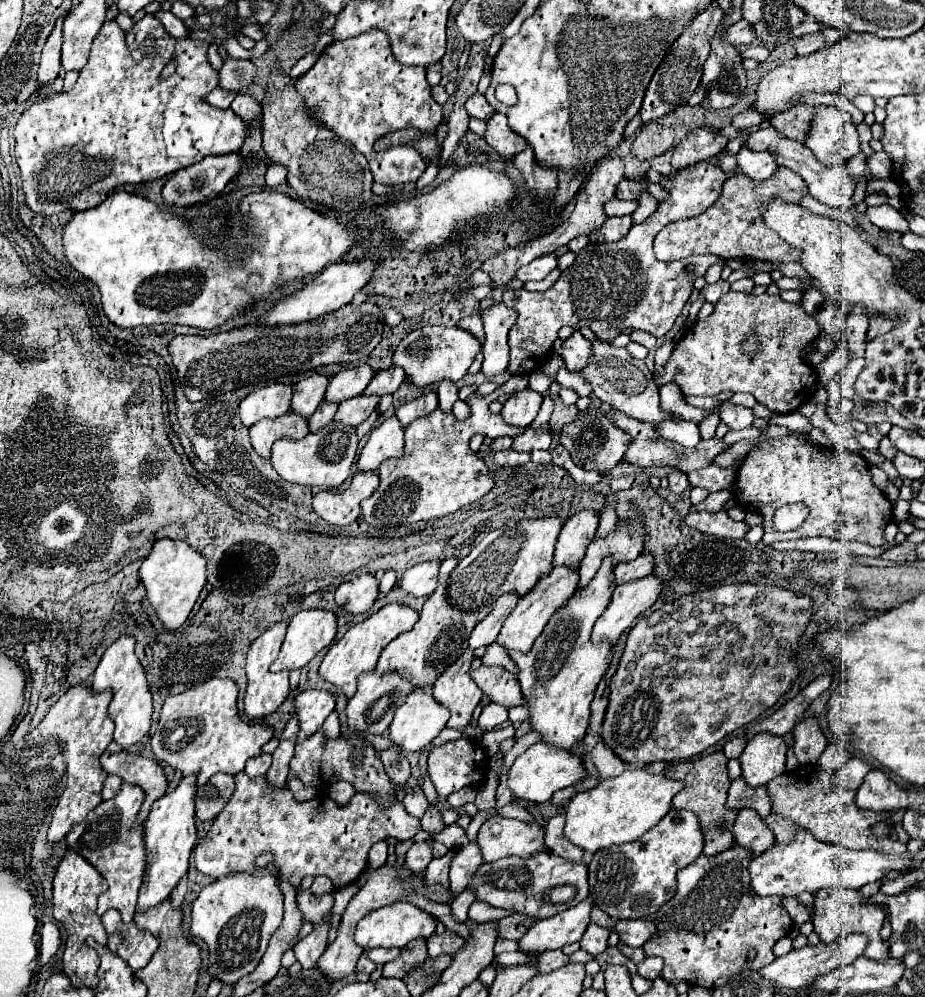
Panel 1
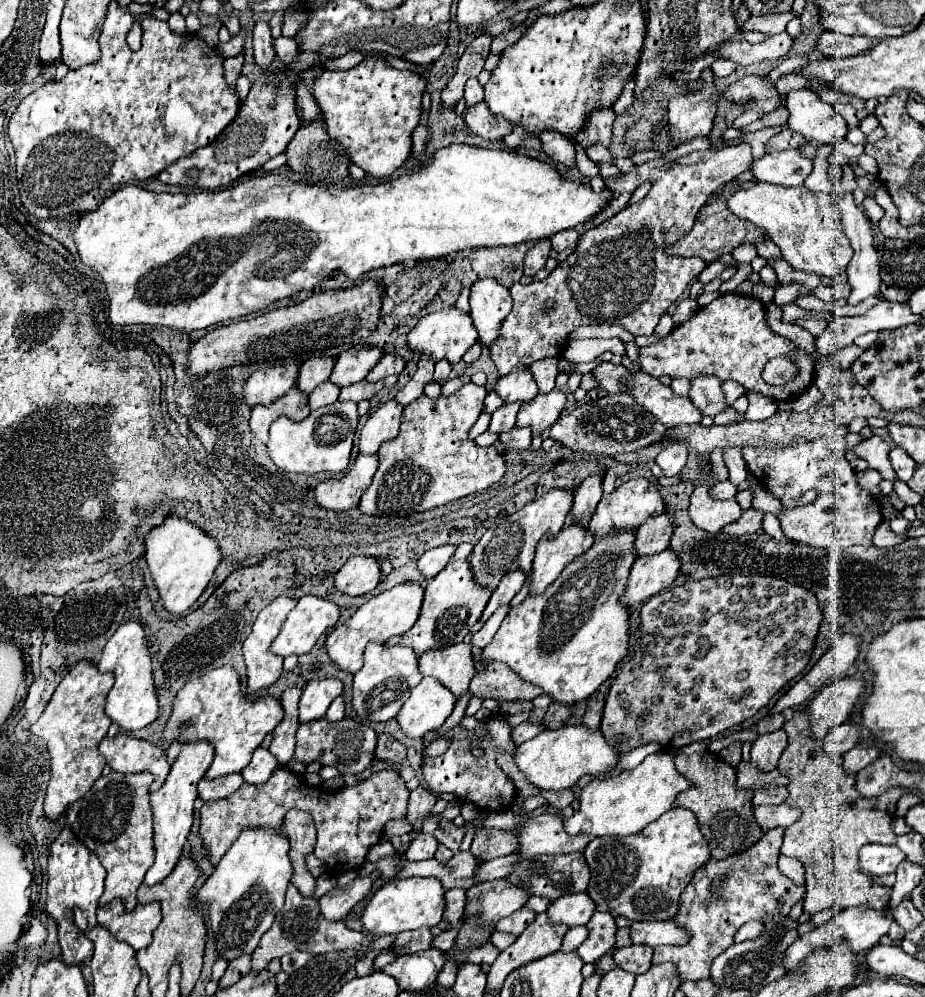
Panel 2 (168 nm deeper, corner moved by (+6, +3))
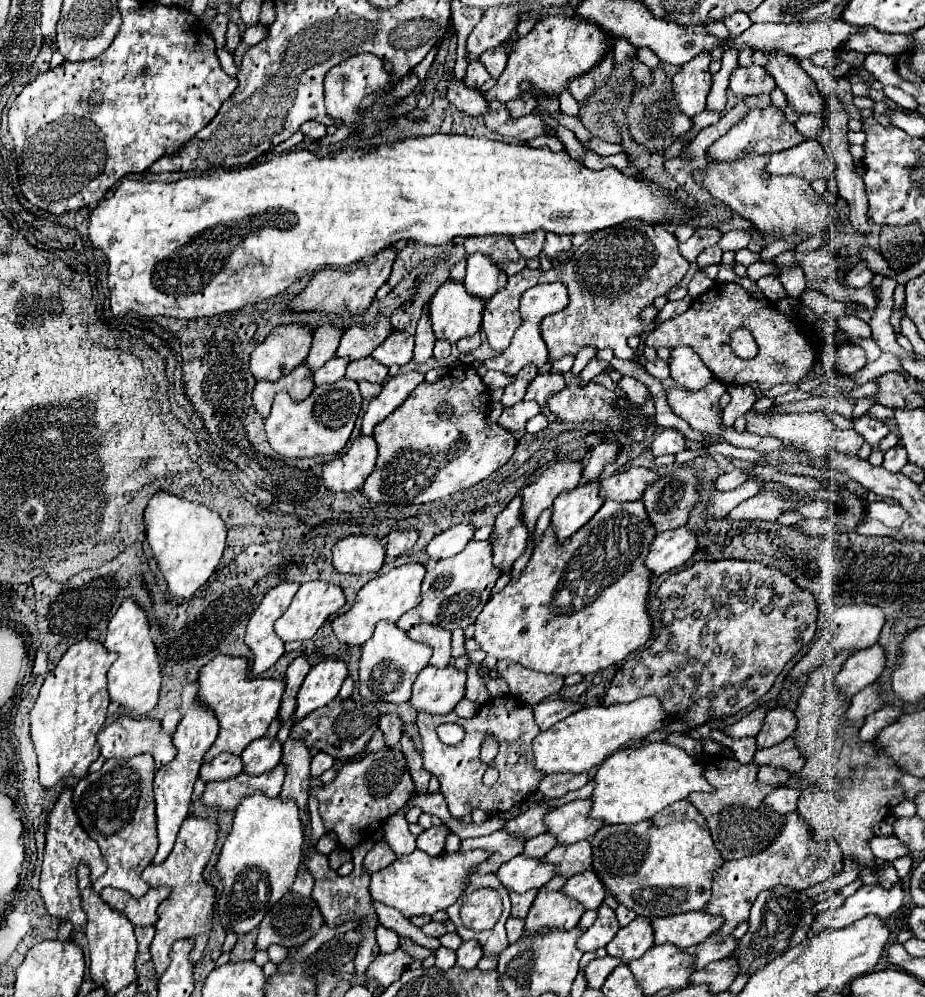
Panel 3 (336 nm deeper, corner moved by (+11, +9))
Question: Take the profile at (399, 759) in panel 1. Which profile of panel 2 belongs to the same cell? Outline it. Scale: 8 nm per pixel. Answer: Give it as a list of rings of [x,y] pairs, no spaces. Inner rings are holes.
[[[381,734],[377,740],[377,750],[375,750],[375,758],[387,764],[395,764],[399,766],[405,760],[405,746],[401,742],[397,742],[393,736],[389,734]]]

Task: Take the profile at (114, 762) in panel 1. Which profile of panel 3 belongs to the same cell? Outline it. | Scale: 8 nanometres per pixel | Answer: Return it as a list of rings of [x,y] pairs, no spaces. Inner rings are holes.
[[[120,714],[112,724],[108,724],[98,734],[98,744],[104,758],[132,758],[142,752],[150,752],[156,760],[156,768],[162,768],[164,764],[172,762],[176,756],[176,748],[172,744],[170,734],[166,734],[162,724],[152,718],[132,718],[132,716]]]

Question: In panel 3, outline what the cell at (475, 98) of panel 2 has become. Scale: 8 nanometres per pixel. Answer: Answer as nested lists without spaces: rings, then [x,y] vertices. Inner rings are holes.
[[[480,60],[470,62],[468,72],[466,72],[466,76],[464,76],[464,82],[466,82],[468,86],[472,86],[472,88],[480,88],[486,80],[490,80],[490,74],[486,72],[484,64],[482,64]]]

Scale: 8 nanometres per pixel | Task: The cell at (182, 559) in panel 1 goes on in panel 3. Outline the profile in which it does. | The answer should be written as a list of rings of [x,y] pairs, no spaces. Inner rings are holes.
[[[156,492],[144,512],[146,536],[160,572],[168,582],[168,590],[174,598],[190,598],[216,570],[226,540],[226,526],[218,512],[212,508],[190,502],[170,492]]]

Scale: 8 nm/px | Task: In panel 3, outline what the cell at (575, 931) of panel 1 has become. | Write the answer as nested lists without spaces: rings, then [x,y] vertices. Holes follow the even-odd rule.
[[[588,868],[580,874],[570,876],[570,880],[564,886],[564,892],[572,898],[576,898],[578,902],[582,902],[586,906],[586,910],[594,910],[602,904],[604,896],[606,896],[606,886],[600,882],[598,874]]]

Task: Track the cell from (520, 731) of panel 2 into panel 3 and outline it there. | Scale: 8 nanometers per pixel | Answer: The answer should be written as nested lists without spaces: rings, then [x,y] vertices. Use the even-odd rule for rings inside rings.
[[[546,700],[542,704],[538,704],[534,708],[534,716],[536,716],[536,724],[546,730],[552,724],[564,720],[566,716],[582,710],[584,704],[582,702],[572,702],[572,700]]]

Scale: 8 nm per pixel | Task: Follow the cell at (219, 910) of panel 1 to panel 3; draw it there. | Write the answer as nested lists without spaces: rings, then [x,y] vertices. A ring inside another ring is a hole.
[[[254,792],[252,796],[246,796],[240,802],[240,806],[236,808],[232,832],[226,838],[222,854],[214,868],[214,872],[224,882],[224,892],[218,902],[218,914],[226,930],[234,930],[236,934],[250,932],[262,922],[264,914],[292,888],[292,882],[296,878],[296,872],[302,860],[302,842],[304,842],[302,820],[294,800],[282,800],[280,796],[268,798],[264,792]]]

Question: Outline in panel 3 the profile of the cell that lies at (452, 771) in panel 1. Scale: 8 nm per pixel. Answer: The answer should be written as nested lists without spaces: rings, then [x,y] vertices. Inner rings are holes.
[[[498,696],[490,698],[476,716],[472,718],[460,718],[456,712],[450,714],[428,714],[420,712],[418,714],[418,730],[422,736],[422,758],[424,758],[424,768],[434,774],[440,780],[440,790],[448,800],[448,810],[454,818],[464,818],[470,816],[474,808],[486,810],[486,812],[506,812],[512,806],[528,800],[544,774],[536,770],[534,766],[534,752],[532,752],[532,740],[538,736],[540,728],[534,722],[534,708],[528,704],[518,702],[514,696]],[[442,722],[454,722],[464,728],[464,740],[456,746],[446,746],[438,740],[436,728]],[[486,736],[494,736],[498,742],[498,754],[492,760],[492,766],[500,772],[498,782],[494,786],[484,786],[482,776],[488,764],[480,762],[480,746],[486,740]]]

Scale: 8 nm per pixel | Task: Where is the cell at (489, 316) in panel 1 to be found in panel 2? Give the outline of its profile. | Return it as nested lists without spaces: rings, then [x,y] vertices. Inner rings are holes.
[[[493,278],[477,280],[471,286],[471,318],[479,332],[479,342],[487,348],[499,338],[501,324],[511,312],[511,294]]]

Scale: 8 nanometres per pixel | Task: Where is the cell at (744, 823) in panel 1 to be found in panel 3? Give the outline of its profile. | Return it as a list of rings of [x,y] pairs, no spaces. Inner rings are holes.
[[[778,786],[770,796],[766,796],[766,804],[780,814],[790,814],[790,812],[796,812],[798,796],[800,796],[800,792],[796,788]]]

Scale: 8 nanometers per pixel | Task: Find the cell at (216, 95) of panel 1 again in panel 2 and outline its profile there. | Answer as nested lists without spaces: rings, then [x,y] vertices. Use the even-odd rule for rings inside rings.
[[[243,54],[225,60],[225,80],[227,80],[227,84],[229,84],[231,88],[235,86],[237,78],[241,76],[241,66],[243,66]]]

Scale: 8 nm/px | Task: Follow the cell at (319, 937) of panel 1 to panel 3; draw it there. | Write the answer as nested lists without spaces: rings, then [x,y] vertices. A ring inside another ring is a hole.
[[[380,840],[380,842],[376,842],[374,848],[366,854],[364,866],[366,866],[366,870],[372,874],[372,872],[378,872],[378,870],[386,868],[388,864],[392,864],[394,858],[396,858],[396,854],[392,852],[392,848],[390,848],[384,840]]]

